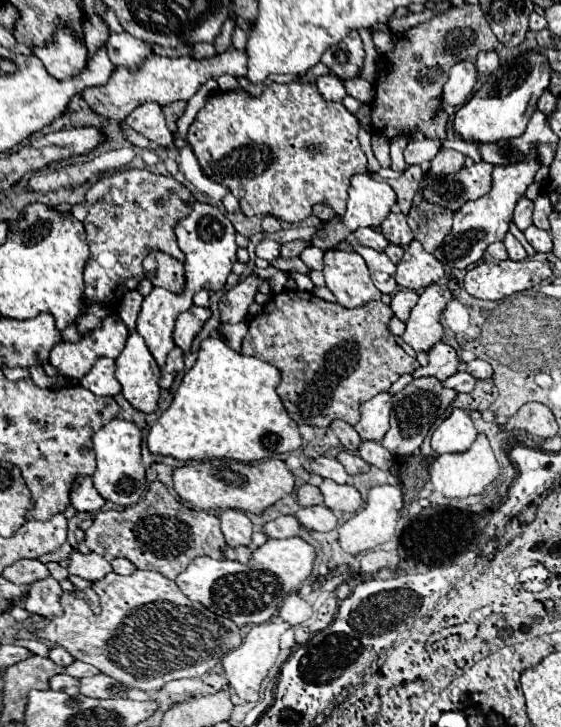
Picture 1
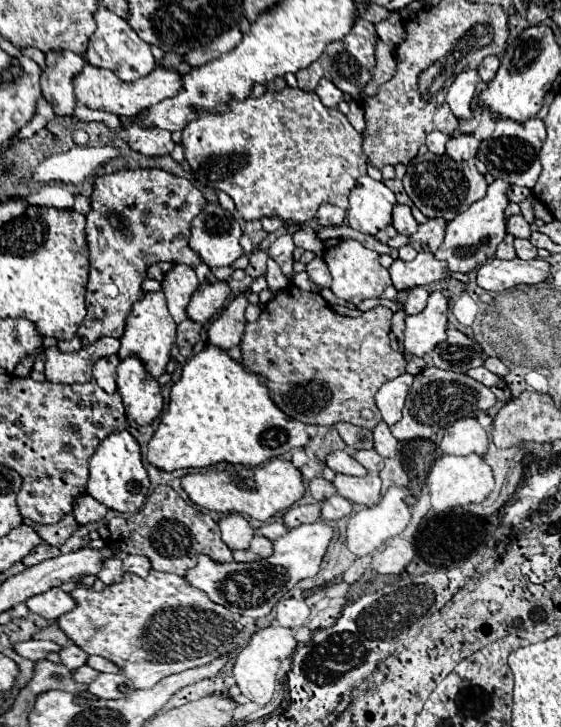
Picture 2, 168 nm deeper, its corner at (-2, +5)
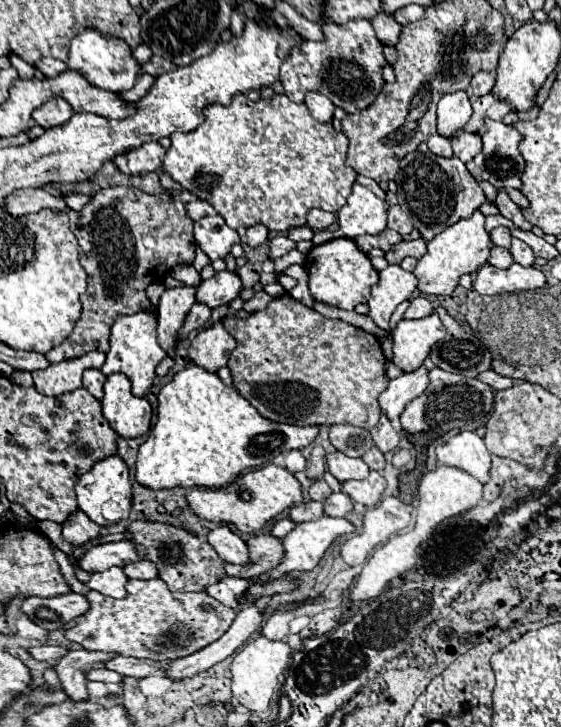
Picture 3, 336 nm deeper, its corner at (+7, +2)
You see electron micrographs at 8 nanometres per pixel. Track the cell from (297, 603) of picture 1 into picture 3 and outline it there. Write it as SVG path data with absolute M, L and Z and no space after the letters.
M278 610L278 612L274 612L268 620L266 620L266 624L262 626L262 636L264 638L268 638L268 640L284 640L286 636L288 636L288 624L290 624L290 620L294 620L294 612L282 612L282 610Z

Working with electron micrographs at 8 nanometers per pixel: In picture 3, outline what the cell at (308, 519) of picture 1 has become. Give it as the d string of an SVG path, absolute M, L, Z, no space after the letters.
M344 492L338 494L330 494L324 500L324 510L328 516L346 516L352 512L352 498Z

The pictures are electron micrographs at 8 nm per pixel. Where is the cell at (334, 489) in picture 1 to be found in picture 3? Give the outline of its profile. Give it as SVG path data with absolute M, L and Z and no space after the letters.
M370 472L366 480L348 480L342 484L342 492L346 492L352 500L372 508L380 502L382 492L386 488L386 480L380 472Z

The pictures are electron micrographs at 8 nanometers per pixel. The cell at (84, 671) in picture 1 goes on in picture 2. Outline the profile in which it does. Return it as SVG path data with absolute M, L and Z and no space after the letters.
M89 657L87 665L101 671L101 673L121 673L121 669L115 663L111 663L111 661L103 659L103 657Z

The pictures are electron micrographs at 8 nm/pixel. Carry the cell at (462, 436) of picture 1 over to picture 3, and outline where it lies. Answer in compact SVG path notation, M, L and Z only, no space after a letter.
M460 432L446 444L436 448L438 462L444 466L456 466L476 480L486 484L490 480L490 452L480 436L474 432Z

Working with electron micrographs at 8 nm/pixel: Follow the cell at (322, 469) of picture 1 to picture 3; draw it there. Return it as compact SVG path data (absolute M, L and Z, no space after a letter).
M332 452L326 456L328 470L338 482L346 480L364 480L370 474L368 464L362 458L350 458L342 452Z

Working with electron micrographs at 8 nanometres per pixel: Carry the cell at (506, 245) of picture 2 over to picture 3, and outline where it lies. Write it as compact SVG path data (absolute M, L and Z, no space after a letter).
M494 246L494 248L492 248L488 262L490 262L492 266L496 266L496 268L510 268L510 266L514 264L512 254L510 254L506 248L500 248L500 246Z

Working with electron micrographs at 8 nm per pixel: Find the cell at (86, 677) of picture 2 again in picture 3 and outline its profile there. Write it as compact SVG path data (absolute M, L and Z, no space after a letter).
M100 668L100 670L90 670L88 674L88 680L100 680L100 682L114 682L114 684L120 684L124 680L124 676L120 676L118 672L112 672L108 668Z

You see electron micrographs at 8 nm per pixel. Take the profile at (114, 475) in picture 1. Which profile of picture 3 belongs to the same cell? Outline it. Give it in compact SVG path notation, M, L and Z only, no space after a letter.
M108 456L92 466L90 472L86 472L78 484L76 484L76 498L78 508L94 520L98 526L109 526L121 520L126 520L132 508L132 484L128 476L128 466L118 456Z

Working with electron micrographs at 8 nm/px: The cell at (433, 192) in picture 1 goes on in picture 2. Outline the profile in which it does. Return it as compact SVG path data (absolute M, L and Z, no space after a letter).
M417 155L409 165L407 165L407 175L403 179L405 191L411 197L413 205L425 215L425 217L445 217L451 221L459 213L463 213L471 203L479 201L485 197L487 191L487 181L485 177L477 171L473 161L453 161L447 155Z

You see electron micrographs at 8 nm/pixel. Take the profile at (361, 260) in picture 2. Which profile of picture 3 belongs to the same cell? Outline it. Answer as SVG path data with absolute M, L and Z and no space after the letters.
M334 238L330 242L314 246L304 260L308 272L308 288L316 302L354 310L358 304L364 304L370 296L370 288L378 282L378 272L370 264L370 258L348 238Z

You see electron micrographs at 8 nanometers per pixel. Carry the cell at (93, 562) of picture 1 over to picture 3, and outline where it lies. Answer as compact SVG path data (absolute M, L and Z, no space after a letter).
M114 566L104 572L94 572L88 582L88 588L98 590L98 592L112 596L112 598L124 598L126 596L126 582L128 582L128 576L122 572L122 568Z

